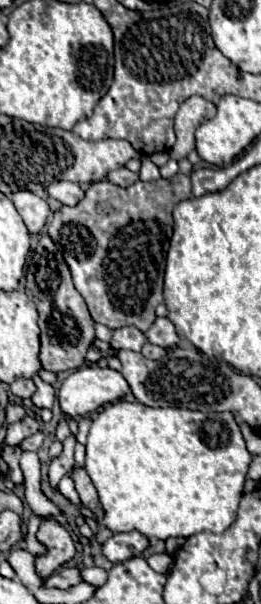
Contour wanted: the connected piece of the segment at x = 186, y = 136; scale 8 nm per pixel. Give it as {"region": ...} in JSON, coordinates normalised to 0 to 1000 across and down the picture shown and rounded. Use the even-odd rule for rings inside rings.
{"region":[[[732,159],[716,162],[678,192],[670,192],[670,219],[678,219],[678,235],[670,242],[648,248],[648,258],[663,265],[693,265],[716,262],[716,255],[732,248],[747,248],[747,232],[739,222],[762,212],[762,205],[778,199],[808,199],[824,192],[831,179],[816,169],[770,162],[770,159]]]}

